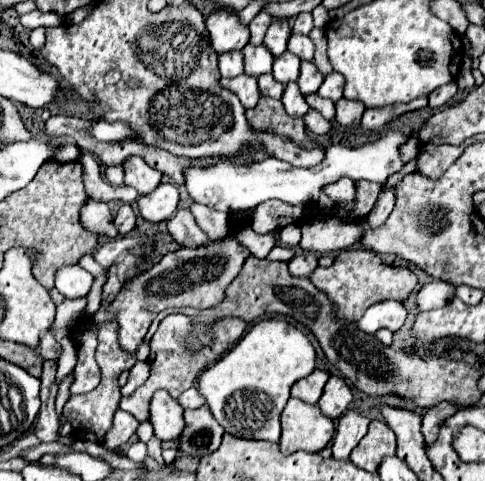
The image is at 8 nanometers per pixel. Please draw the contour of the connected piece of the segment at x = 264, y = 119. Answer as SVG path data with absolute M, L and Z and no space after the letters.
M262 96L260 98L260 104L252 110L246 110L246 118L248 118L248 124L252 126L254 132L270 132L270 134L276 134L276 136L284 136L284 138L290 138L294 144L298 144L300 148L322 148L326 150L324 146L320 146L318 142L314 142L308 134L306 134L306 126L304 126L304 120L302 118L292 118L284 112L284 106L280 100L274 100L274 98L268 98L268 96Z

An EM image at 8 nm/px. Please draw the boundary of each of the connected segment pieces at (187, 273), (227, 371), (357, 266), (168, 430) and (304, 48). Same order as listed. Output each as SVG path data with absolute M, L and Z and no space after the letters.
M236 240L210 242L204 248L188 250L180 248L164 254L148 270L140 272L136 278L122 284L120 292L108 306L100 306L90 318L82 318L78 328L72 332L72 338L84 334L86 330L98 330L108 320L118 320L118 342L124 352L134 354L144 340L152 320L158 312L168 308L192 306L192 308L216 308L224 300L226 288L240 274L244 260L248 258L248 248L240 246Z
M266 318L256 322L246 336L218 362L204 368L198 390L206 398L218 424L236 438L280 440L280 414L294 382L316 370L316 350L308 336L286 320Z
M342 250L330 268L316 268L312 276L308 276L316 288L328 294L328 298L336 304L338 316L358 322L362 314L376 302L382 300L406 300L408 294L418 284L418 278L406 266L388 266L382 264L380 256L374 256L372 250Z
M160 390L150 402L150 422L160 440L178 440L184 430L184 408L168 392Z
M292 34L292 40L288 40L288 50L292 54L296 54L300 60L312 60L314 56L314 44L308 36L300 36L300 34Z

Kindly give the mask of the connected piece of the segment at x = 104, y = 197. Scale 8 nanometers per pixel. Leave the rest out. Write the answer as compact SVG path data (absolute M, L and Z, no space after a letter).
M84 152L80 156L80 162L84 166L84 186L86 186L86 194L92 200L98 202L110 202L110 200L122 200L122 202L136 202L138 200L138 192L130 186L110 186L102 172L100 172L100 162L90 154Z

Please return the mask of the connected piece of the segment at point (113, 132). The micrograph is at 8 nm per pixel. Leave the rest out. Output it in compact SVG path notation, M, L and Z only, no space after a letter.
M98 120L92 130L94 130L94 136L100 138L100 142L118 142L118 140L126 140L126 138L136 136L136 132L132 132L130 128L126 128L124 122L108 124L104 120Z

